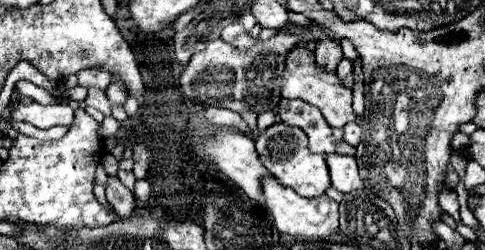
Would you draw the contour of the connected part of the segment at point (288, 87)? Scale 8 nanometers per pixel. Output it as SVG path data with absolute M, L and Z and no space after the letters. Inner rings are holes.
M298 45L286 57L286 69L282 73L282 97L286 99L302 99L310 105L316 105L330 127L344 127L348 121L354 121L352 111L352 91L342 87L334 73L326 73L316 67L314 53L310 53L304 45Z

